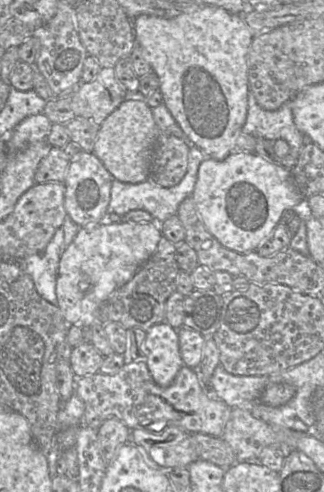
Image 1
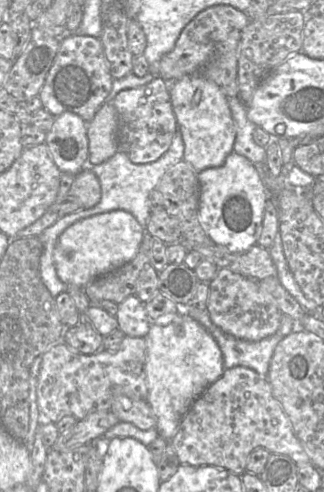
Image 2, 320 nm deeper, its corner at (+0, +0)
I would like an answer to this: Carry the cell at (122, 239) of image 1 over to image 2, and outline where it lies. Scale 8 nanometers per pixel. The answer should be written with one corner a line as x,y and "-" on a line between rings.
112,210
79,220
65,229
57,241
54,249
57,276
66,285
84,288
93,279
130,262
136,256
145,233
145,228
125,210

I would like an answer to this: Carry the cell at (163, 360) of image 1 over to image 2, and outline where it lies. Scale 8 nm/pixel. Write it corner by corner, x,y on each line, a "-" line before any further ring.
130,295
118,304
118,311
115,316
120,329
125,336
144,338
151,327
145,303
136,295

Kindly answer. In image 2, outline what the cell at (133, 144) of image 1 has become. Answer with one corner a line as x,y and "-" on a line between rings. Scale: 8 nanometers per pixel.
105,102
87,125
90,164
101,164
118,151
117,133
117,111
113,102

